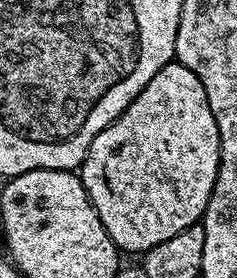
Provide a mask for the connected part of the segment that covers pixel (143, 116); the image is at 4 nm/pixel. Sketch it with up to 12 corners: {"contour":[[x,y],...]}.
{"contour":[[178,61],[89,145],[120,252],[200,222],[219,130]]}

